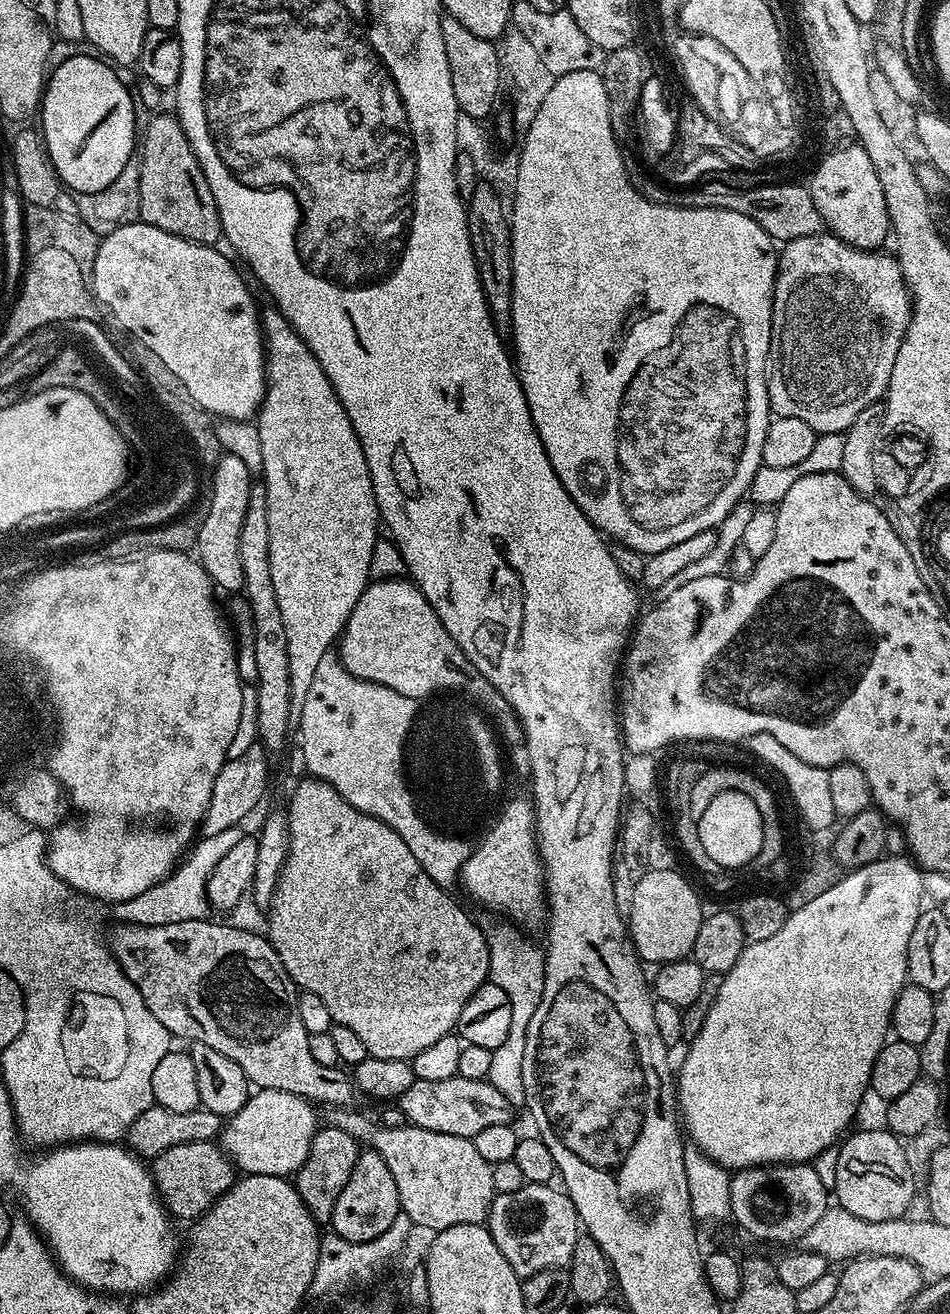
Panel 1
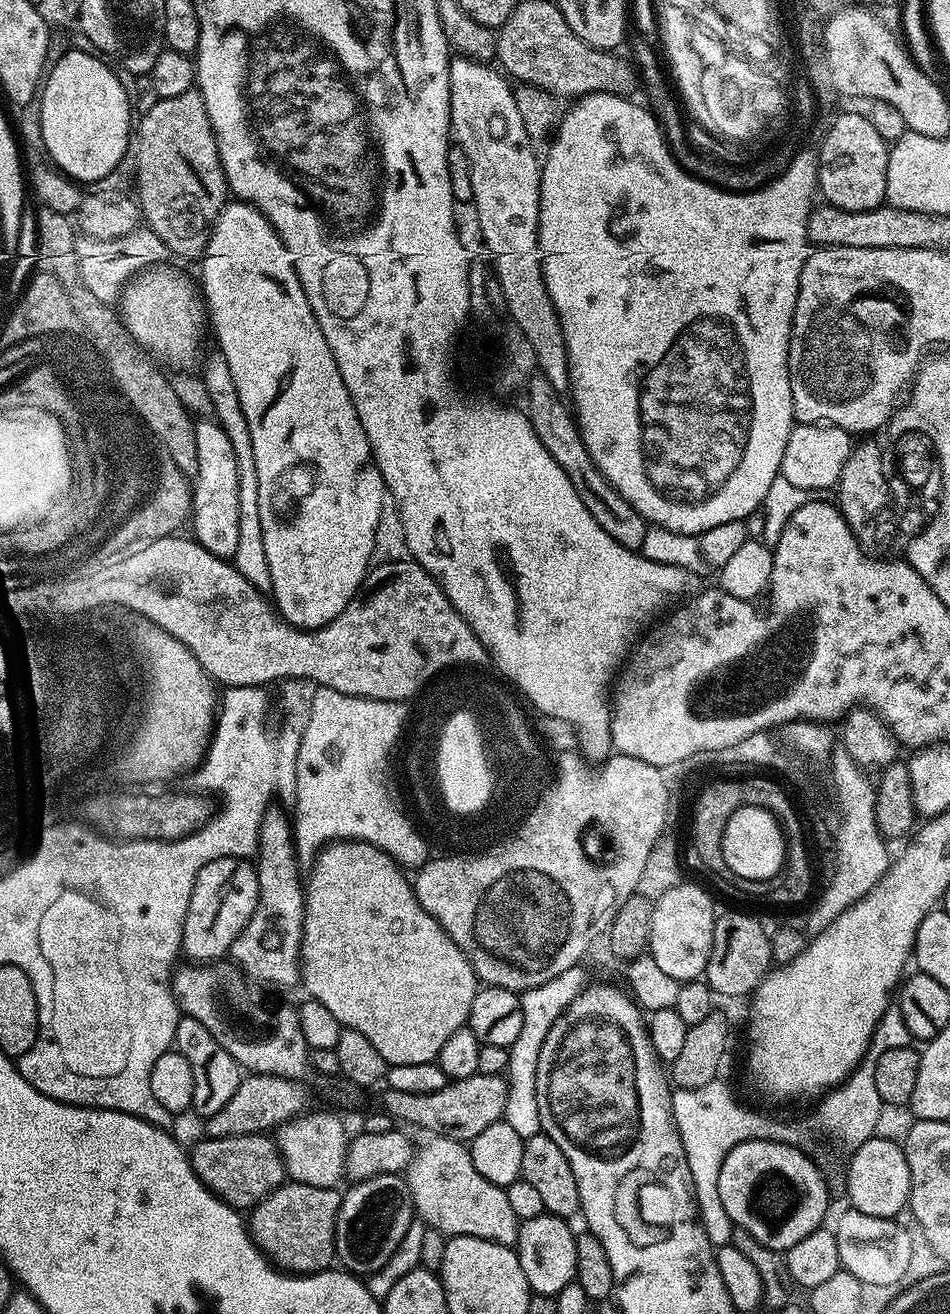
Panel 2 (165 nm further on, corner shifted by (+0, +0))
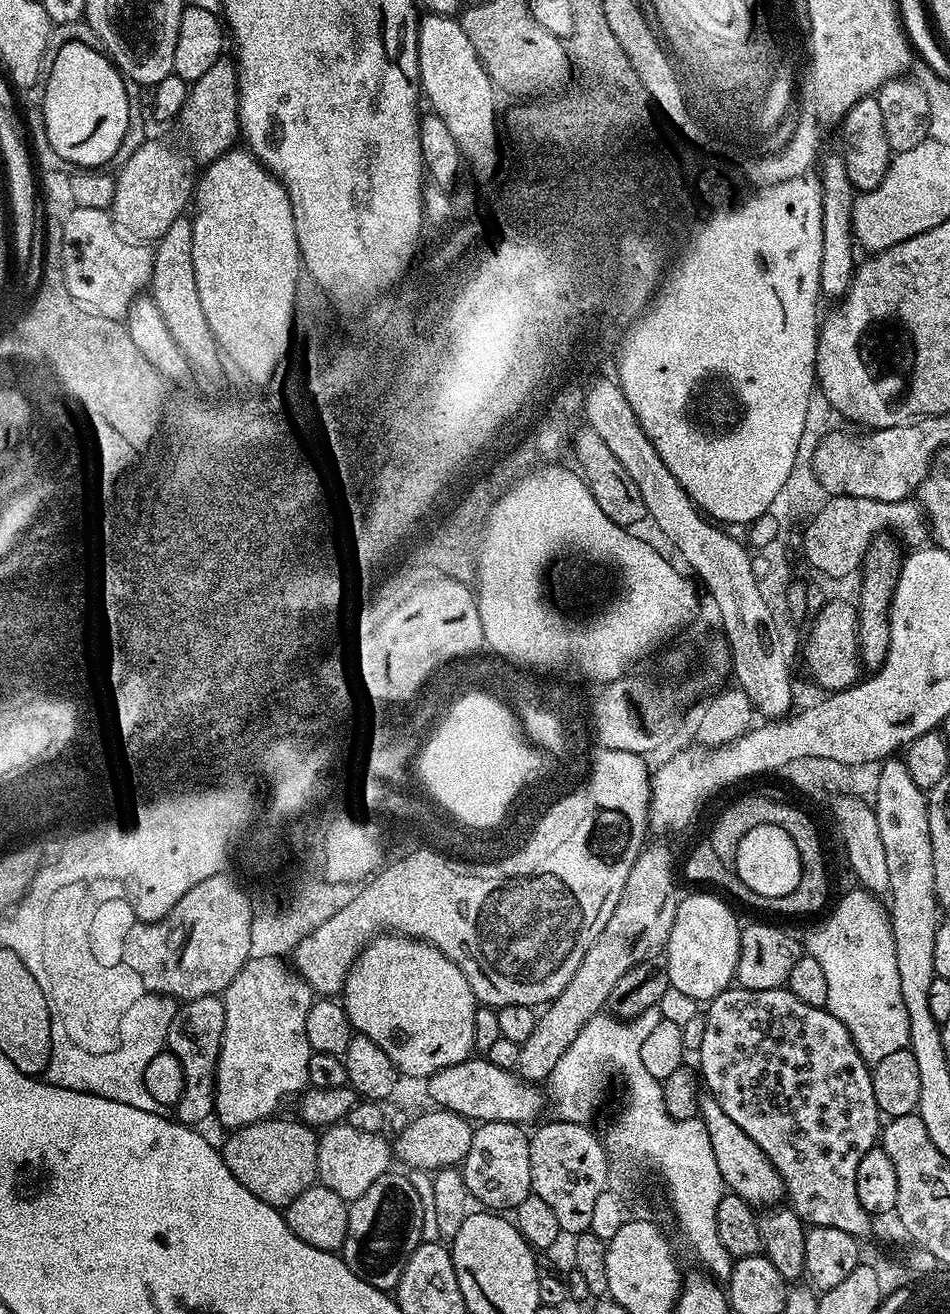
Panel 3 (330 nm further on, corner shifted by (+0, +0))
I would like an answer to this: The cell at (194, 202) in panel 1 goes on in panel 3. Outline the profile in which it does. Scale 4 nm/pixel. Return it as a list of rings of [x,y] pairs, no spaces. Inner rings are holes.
[[[221,58],[218,62],[214,62],[214,66],[210,66],[210,70],[206,70],[206,74],[202,74],[202,78],[191,81],[188,97],[178,117],[179,124],[181,130],[184,131],[185,138],[188,139],[189,146],[192,147],[191,155],[196,160],[198,158],[204,160],[203,162],[211,162],[237,147],[242,136],[240,131],[240,83],[236,65],[231,59]]]

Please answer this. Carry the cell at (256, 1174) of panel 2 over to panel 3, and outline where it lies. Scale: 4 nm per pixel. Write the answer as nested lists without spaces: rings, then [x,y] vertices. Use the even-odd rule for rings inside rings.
[[[269,1118],[235,1129],[222,1144],[222,1155],[230,1174],[262,1202],[281,1210],[287,1209],[298,1194],[317,1183],[320,1171],[320,1141],[317,1133],[303,1120]]]

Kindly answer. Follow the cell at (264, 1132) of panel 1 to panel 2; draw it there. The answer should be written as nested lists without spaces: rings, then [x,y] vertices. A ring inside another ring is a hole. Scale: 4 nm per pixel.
[[[305,1111],[304,1115],[280,1125],[274,1139],[284,1159],[285,1173],[295,1183],[334,1188],[346,1176],[350,1132],[344,1129],[343,1122],[334,1113],[312,1111]]]

